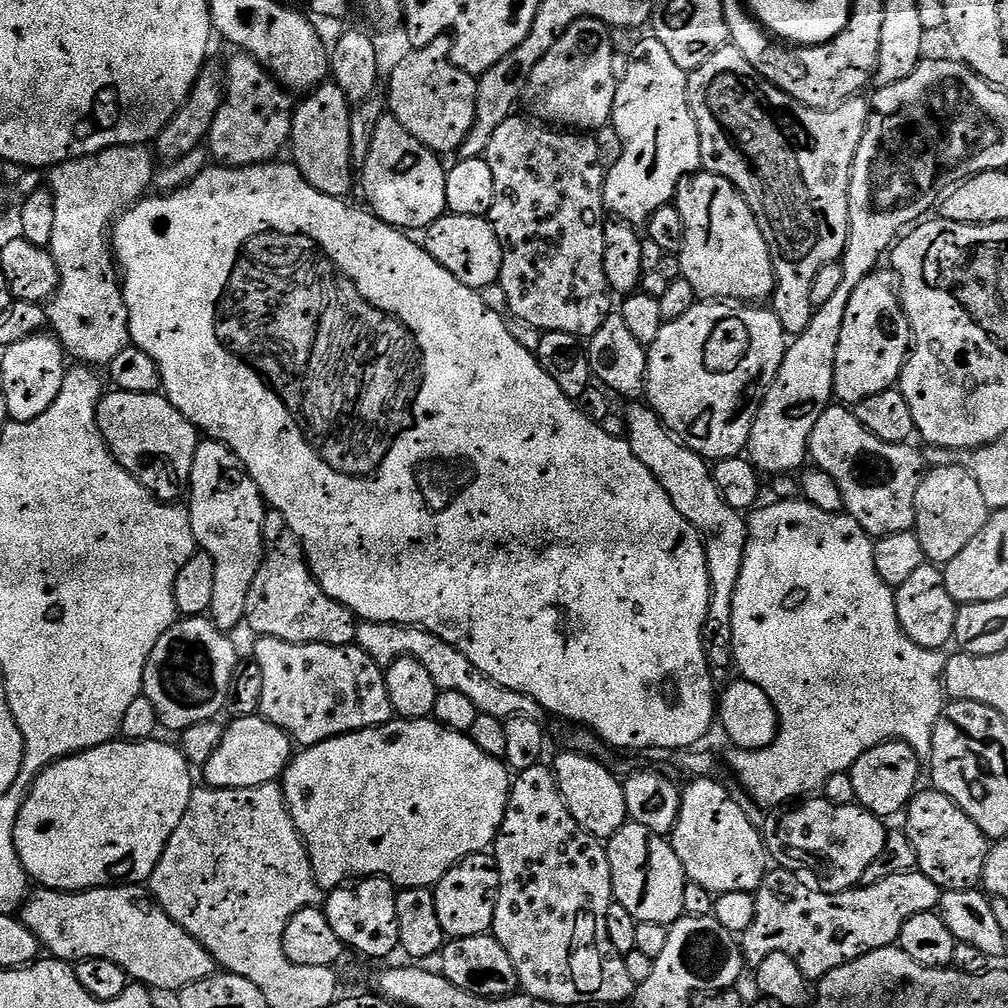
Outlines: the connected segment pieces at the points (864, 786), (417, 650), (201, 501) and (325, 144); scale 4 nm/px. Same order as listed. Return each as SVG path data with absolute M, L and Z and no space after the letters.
M883 740L878 746L866 750L866 754L854 762L850 773L856 803L881 818L899 817L918 791L916 783L920 780L920 764L922 758L905 740Z
M365 620L357 627L355 643L362 650L366 650L366 654L370 654L370 658L374 658L374 662L385 670L399 656L418 658L418 662L422 662L422 666L430 670L430 678L434 678L439 691L458 690L460 694L466 694L466 698L474 702L480 713L485 712L503 721L509 720L511 716L525 716L538 721L545 719L544 707L538 702L534 702L526 694L504 688L498 682L494 682L486 674L482 674L482 670L478 670L478 666L474 666L474 662L470 662L470 658L462 654L462 650L450 646L450 642L438 638L424 628L407 624L379 624Z
M211 438L201 439L197 443L194 466L188 482L186 507L190 526L194 530L194 538L199 551L210 554L210 558L214 562L214 602L210 619L223 632L231 633L232 628L245 623L246 598L250 598L250 586L254 586L254 578L260 569L260 560L264 557L266 501L260 493L259 486L254 482L254 478L244 469L243 462L235 456L232 449Z
M325 82L299 101L292 114L291 159L296 169L322 194L347 197L352 188L354 165L350 154L350 122L353 109L334 82Z

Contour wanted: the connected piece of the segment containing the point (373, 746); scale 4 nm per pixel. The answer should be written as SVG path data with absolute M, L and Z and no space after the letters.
M393 718L381 728L363 728L360 732L348 732L344 736L335 736L313 748L297 751L291 764L284 771L282 787L284 800L288 803L288 813L308 847L308 857L316 875L316 883L321 889L331 890L355 881L357 878L382 876L389 880L397 889L401 888L432 888L455 866L459 860L475 852L488 852L495 845L496 835L506 814L508 795L512 793L513 777L510 769L501 757L486 754L472 741L471 735L455 732L442 726L435 718L427 720L405 720Z

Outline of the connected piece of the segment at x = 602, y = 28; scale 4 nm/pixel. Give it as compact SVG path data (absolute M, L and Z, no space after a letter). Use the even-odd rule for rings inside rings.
M579 20L577 24L572 24L561 36L556 37L550 54L546 54L546 58L542 58L542 62L538 62L538 66L534 66L528 75L522 97L523 107L528 107L527 111L537 121L549 126L563 126L581 134L595 134L599 128L609 127L617 86L613 77L612 54L612 33L607 24L600 20Z

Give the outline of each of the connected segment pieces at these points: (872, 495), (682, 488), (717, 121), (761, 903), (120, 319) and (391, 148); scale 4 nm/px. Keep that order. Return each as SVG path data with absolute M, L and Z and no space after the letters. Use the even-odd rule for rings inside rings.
M848 406L828 407L814 425L814 434L810 434L808 443L811 463L826 470L826 474L838 482L838 490L842 490L844 499L844 512L853 516L873 538L913 531L916 523L916 495L926 471L926 460L912 447L911 443L891 444L882 442L882 438L874 438L874 434L870 434L870 430L858 422L855 411Z
M632 402L628 413L624 416L624 424L628 427L626 439L630 450L634 450L634 458L658 478L658 486L670 494L670 502L703 534L704 549L710 570L710 606L704 623L704 653L708 666L717 677L724 676L734 668L732 658L732 639L734 638L734 594L738 590L738 578L744 569L744 547L748 544L748 525L745 517L734 510L718 494L718 486L714 486L712 468L709 461L689 448L683 440L672 435L672 431L658 418L658 414L644 402Z
M725 46L722 50L710 54L710 58L706 58L706 62L702 62L702 66L698 66L693 72L688 73L688 101L690 102L690 110L698 122L701 165L707 171L713 172L714 175L726 178L744 195L744 201L750 206L750 210L766 238L768 249L772 255L772 265L776 275L776 290L770 297L770 307L775 312L778 322L782 322L784 331L789 337L800 336L802 330L806 330L806 326L810 326L810 318L814 311L810 290L814 290L814 278L818 278L818 270L822 270L822 266L827 264L837 263L844 255L844 247L848 241L850 178L854 170L854 158L858 154L858 146L862 142L862 134L866 134L868 113L870 111L869 101L863 95L859 95L842 102L837 108L811 108L806 106L790 94L783 92L778 86L774 86L765 76L758 74L758 70L754 70L754 66L750 66L746 54L742 54L742 50L738 50L734 46Z
M776 866L765 875L754 895L754 922L742 933L745 961L755 966L772 952L781 952L794 958L805 980L819 982L849 960L857 960L879 948L893 947L900 939L902 926L914 914L939 909L942 890L926 874L913 870L893 871L881 881L846 892L817 892L791 872Z
M131 144L130 146L122 146L121 148L107 148L93 156L80 156L76 160L67 160L64 164L55 165L50 172L50 190L56 202L54 204L54 238L50 245L50 251L54 262L58 266L58 274L60 275L60 285L56 293L52 295L52 299L47 301L47 327L51 329L60 345L64 348L65 353L69 357L72 356L73 361L79 362L84 366L106 366L114 358L118 358L118 354L122 354L122 350L126 350L130 346L132 335L128 329L128 311L126 310L126 302L124 301L124 286L120 278L119 271L116 267L116 257L113 253L110 243L110 233L112 225L116 223L121 212L132 207L137 200L141 199L153 187L154 184L154 156L145 145Z
M385 114L378 122L378 130L374 130L374 142L370 142L370 158L366 158L362 165L364 196L368 199L367 207L372 215L391 228L427 230L439 216L445 215L448 207L446 202L448 174L446 164L440 160L443 159L437 153L431 152L425 144L418 142L418 138L414 138L414 134L410 134L410 130L406 130L406 126L402 126L402 122L398 122L396 116Z

